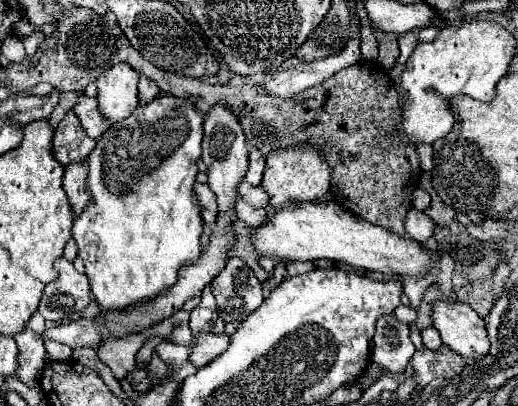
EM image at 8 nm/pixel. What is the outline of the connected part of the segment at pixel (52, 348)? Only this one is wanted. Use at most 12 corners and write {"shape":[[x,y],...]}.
{"shape":[[46,342],[50,360],[70,360],[72,350],[58,342]]}

